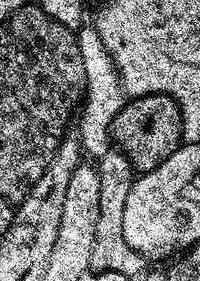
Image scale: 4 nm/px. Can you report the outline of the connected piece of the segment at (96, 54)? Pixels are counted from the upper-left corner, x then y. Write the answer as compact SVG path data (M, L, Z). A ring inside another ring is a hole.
M84 26L77 31L78 45L81 50L81 57L84 58L84 66L89 72L89 84L84 94L84 103L82 106L82 120L78 137L82 143L83 151L94 160L102 159L104 154L112 150L112 137L110 126L126 104L127 96L123 90L122 83L118 78L118 72L115 70L111 56L107 52L100 38L97 27Z

